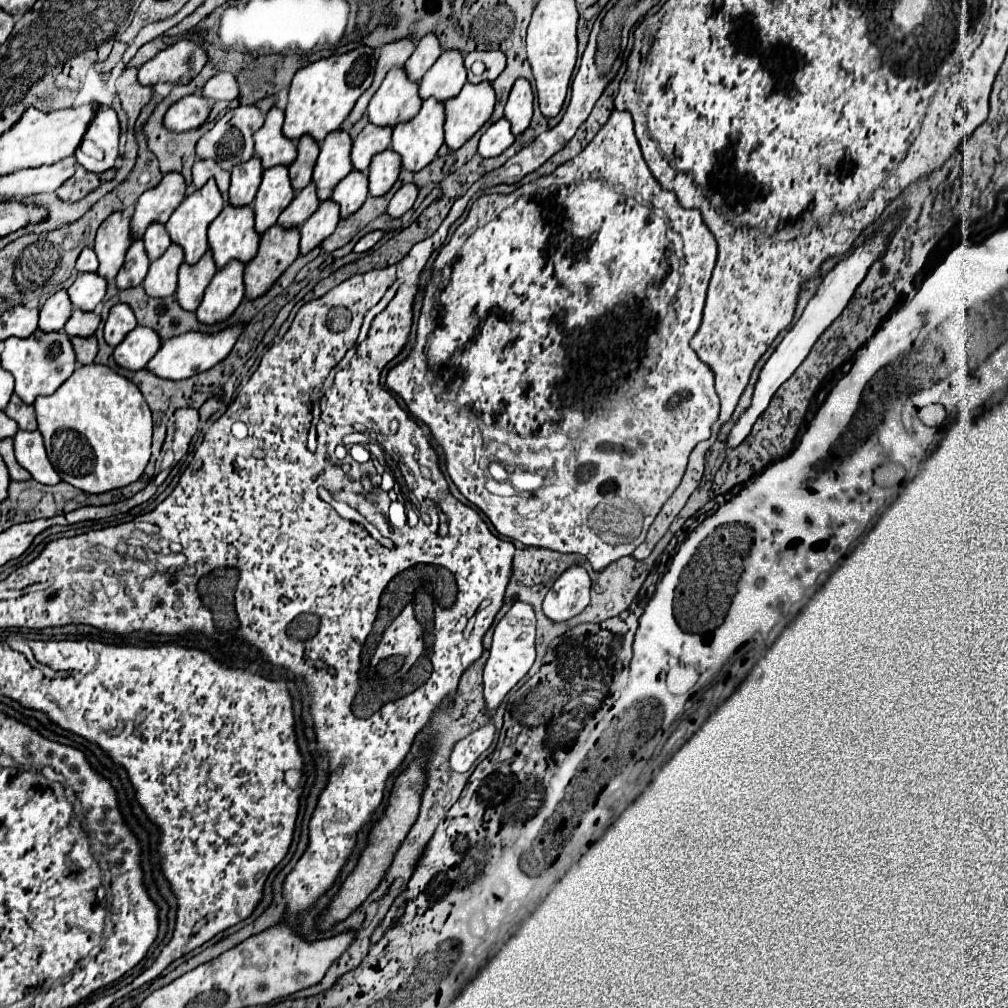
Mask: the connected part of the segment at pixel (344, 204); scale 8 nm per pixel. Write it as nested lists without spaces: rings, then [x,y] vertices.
[[[351,171],[345,179],[341,179],[339,187],[335,187],[333,201],[341,209],[341,219],[353,215],[365,203],[365,175],[359,175],[359,171]]]

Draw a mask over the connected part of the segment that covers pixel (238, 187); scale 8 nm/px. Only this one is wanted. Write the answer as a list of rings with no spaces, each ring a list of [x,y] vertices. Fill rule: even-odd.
[[[249,159],[247,163],[239,163],[231,171],[231,187],[229,187],[229,205],[245,207],[251,205],[261,183],[263,169],[259,167],[259,159]]]

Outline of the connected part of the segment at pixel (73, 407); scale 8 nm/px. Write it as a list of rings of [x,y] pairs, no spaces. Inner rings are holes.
[[[95,363],[77,367],[53,395],[35,399],[33,407],[37,413],[39,431],[45,439],[49,461],[65,483],[79,487],[85,493],[107,493],[127,487],[143,475],[151,457],[151,411],[143,395],[139,395],[139,389],[109,367]]]

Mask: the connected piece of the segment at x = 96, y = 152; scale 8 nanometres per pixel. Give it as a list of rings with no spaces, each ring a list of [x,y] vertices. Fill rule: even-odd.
[[[99,105],[99,115],[95,115],[95,123],[91,123],[81,147],[75,151],[77,161],[93,173],[115,169],[117,159],[121,157],[119,137],[121,125],[117,113],[111,107]]]

